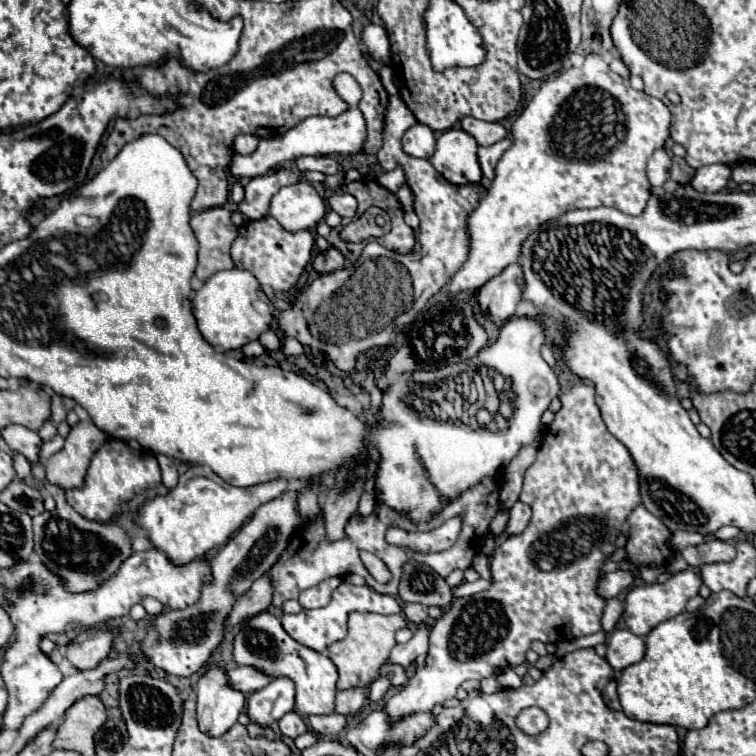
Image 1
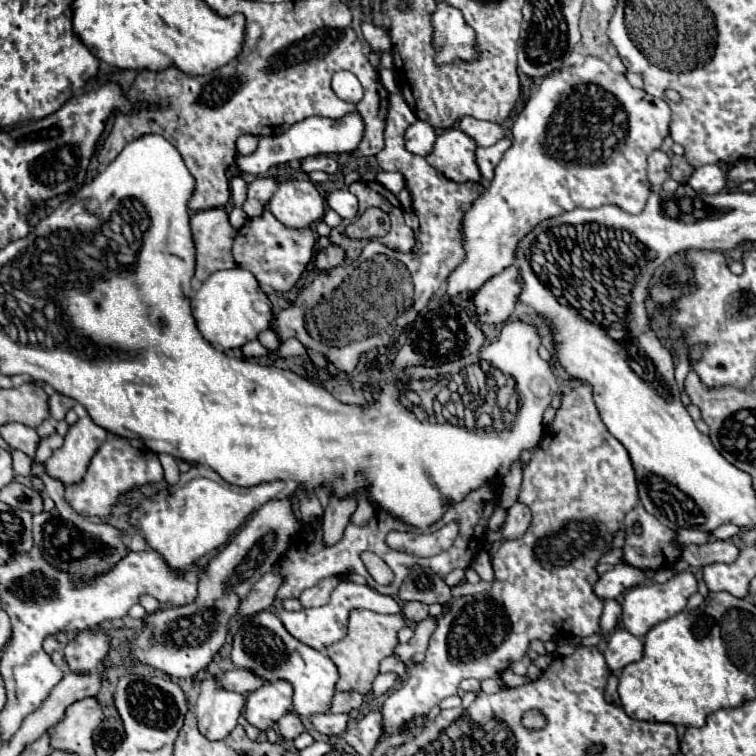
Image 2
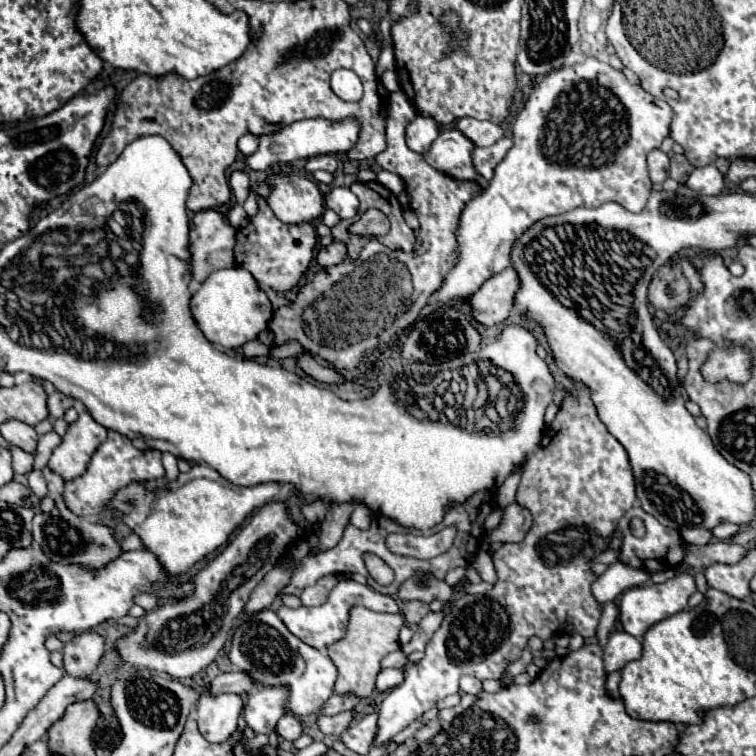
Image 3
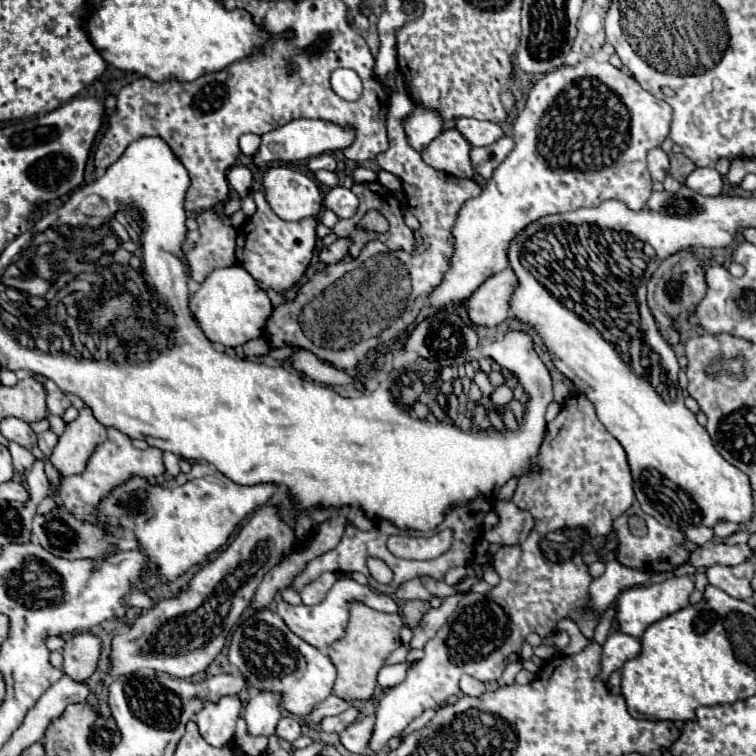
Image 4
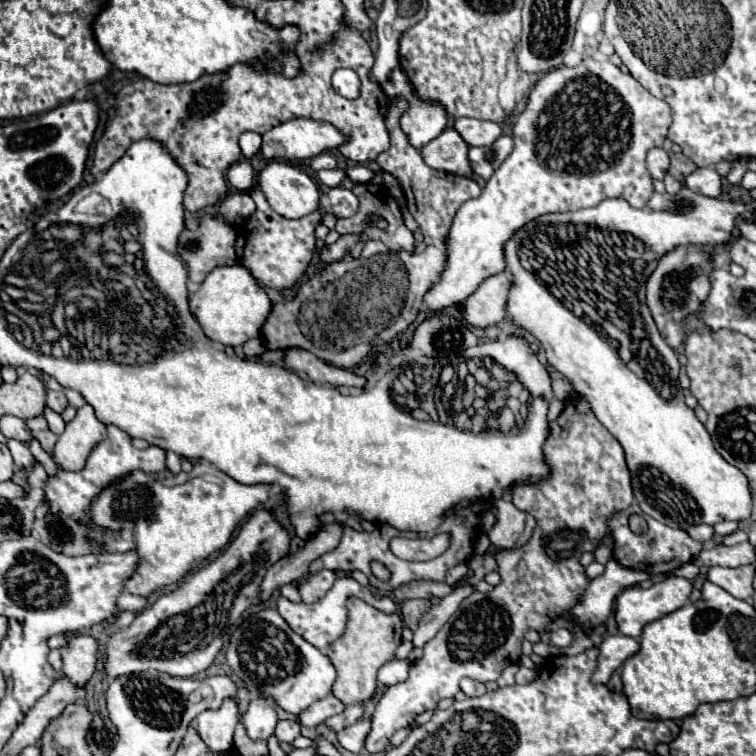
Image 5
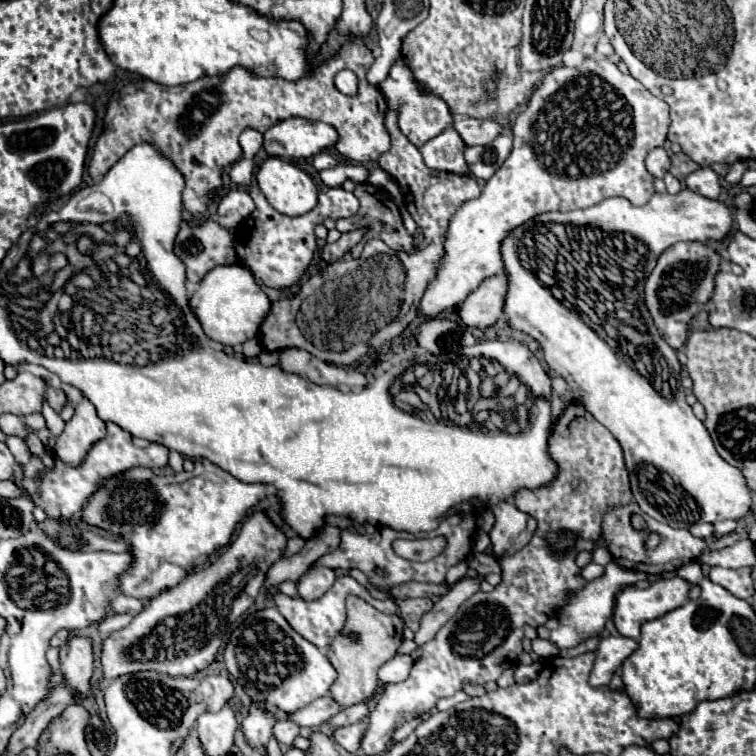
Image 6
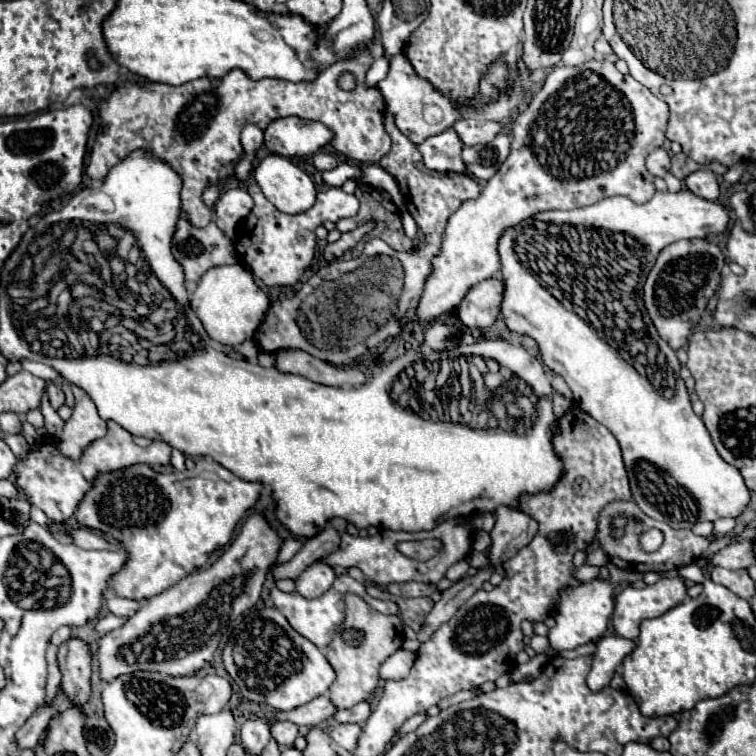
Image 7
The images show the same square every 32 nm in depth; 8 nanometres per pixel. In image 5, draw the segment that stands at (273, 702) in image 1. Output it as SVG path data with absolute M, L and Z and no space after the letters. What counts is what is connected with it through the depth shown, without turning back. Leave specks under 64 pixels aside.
M262 696L252 698L248 704L246 714L242 716L246 732L252 740L268 740L274 734L276 722L278 722L278 712L272 700L264 700Z

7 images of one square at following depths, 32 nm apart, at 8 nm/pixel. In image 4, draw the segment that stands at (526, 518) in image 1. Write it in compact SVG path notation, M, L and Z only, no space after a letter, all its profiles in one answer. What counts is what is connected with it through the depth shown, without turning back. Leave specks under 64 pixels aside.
M496 502L494 512L500 516L500 522L496 528L486 532L484 538L490 544L500 544L500 546L522 544L534 526L532 514L528 510L516 508L516 504L512 502Z

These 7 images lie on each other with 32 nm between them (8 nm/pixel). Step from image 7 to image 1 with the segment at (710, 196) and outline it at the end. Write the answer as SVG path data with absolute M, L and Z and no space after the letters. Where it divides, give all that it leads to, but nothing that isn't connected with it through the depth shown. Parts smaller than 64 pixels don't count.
M710 164L710 166L702 166L694 180L690 182L698 192L720 192L726 188L728 180L730 180L732 168L726 164Z

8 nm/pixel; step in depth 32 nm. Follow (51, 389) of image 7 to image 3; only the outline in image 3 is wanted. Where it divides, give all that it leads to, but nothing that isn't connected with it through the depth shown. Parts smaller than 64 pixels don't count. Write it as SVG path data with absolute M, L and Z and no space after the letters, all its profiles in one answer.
M54 392L48 396L48 410L52 418L64 418L64 412L74 406L74 400L70 396L64 396L62 392Z

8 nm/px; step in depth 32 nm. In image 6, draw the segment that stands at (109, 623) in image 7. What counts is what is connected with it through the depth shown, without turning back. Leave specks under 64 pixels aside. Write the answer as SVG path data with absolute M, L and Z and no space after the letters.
M111 614L98 623L98 629L104 637L107 637L113 630L119 630L127 626L133 616L130 614Z

